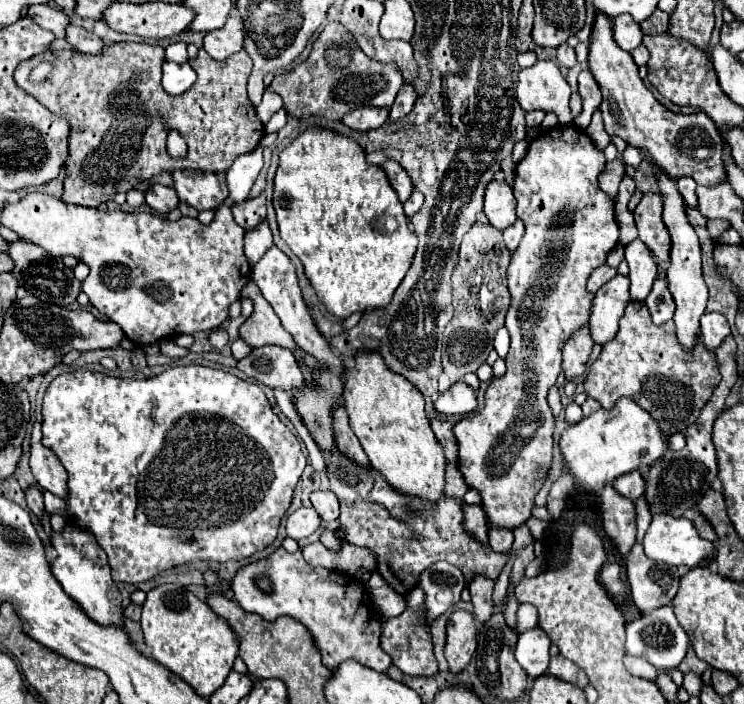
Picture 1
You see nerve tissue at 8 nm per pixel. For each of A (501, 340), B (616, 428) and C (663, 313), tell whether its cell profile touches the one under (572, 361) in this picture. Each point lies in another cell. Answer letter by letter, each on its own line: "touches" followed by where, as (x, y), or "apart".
A: apart
B: apart
C: apart

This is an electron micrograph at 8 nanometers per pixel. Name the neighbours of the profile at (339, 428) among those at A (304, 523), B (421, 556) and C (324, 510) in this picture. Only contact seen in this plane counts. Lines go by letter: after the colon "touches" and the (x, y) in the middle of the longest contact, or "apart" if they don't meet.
A: apart
B: touches (350, 458)
C: apart

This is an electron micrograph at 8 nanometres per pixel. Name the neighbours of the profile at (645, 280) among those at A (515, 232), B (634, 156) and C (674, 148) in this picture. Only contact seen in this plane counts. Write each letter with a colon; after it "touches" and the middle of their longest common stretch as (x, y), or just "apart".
A: apart
B: apart
C: apart

